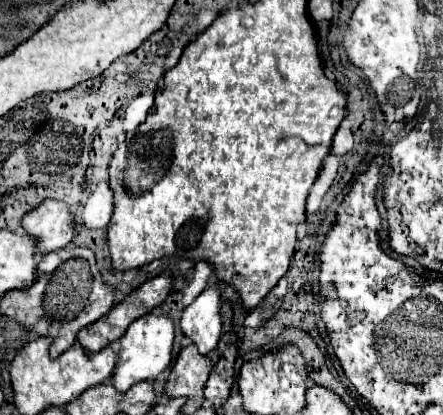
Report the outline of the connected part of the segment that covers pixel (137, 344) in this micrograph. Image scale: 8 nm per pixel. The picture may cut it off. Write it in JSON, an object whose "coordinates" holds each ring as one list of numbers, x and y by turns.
{"coordinates":[[148,312,146,316,134,320,128,326,126,334,118,340,118,358,110,384,118,392,126,392,130,386,138,382,156,380,156,376,164,372,172,362,172,342,174,342,174,322,166,314]]}

